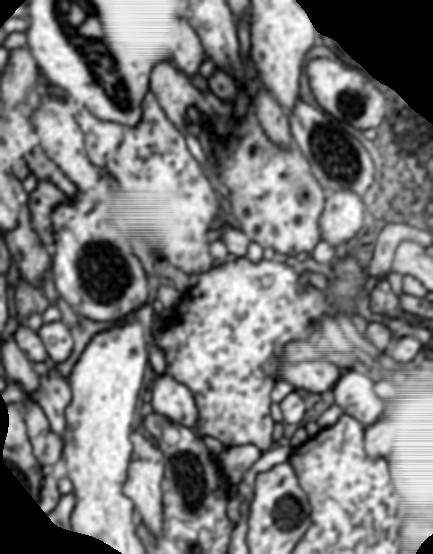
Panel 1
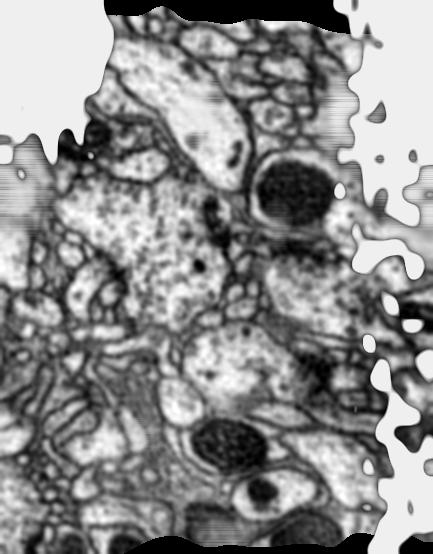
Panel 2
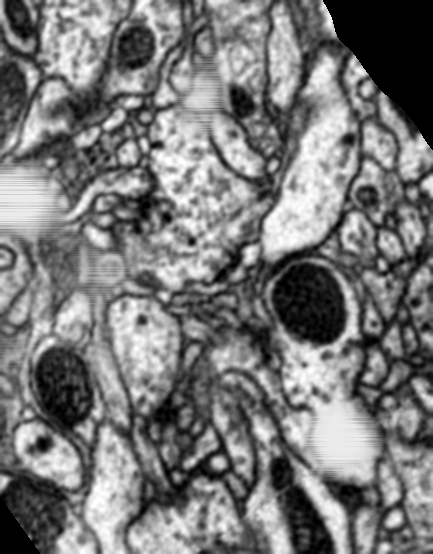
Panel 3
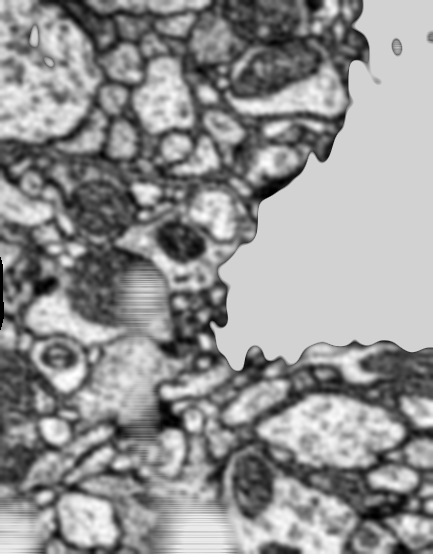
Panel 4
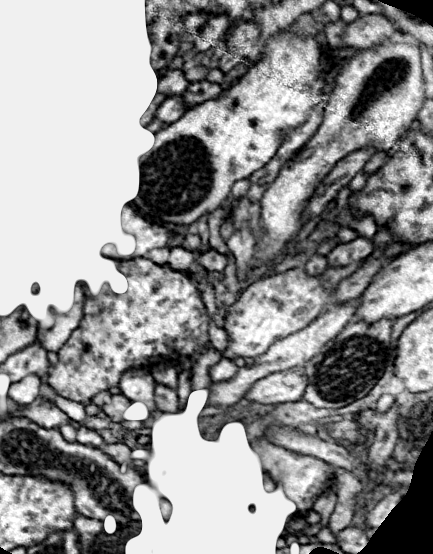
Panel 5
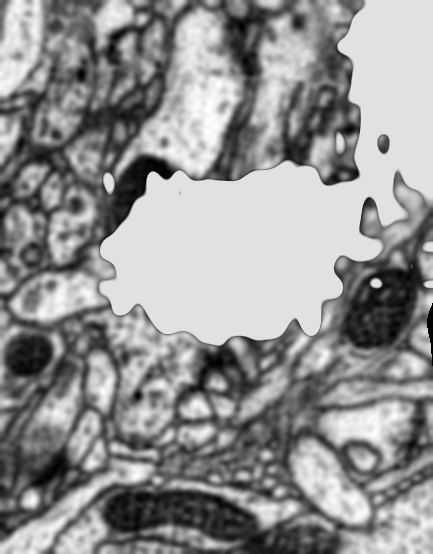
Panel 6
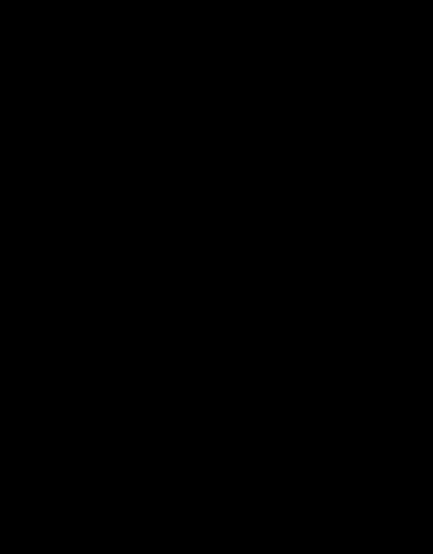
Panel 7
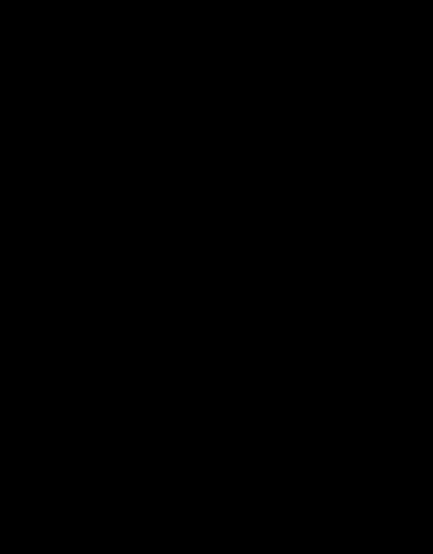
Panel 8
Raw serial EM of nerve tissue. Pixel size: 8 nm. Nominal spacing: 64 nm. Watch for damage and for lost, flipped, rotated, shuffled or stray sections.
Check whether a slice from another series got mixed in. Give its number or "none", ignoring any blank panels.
4

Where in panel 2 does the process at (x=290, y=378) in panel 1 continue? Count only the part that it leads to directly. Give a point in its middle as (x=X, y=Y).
(x=85, y=284)

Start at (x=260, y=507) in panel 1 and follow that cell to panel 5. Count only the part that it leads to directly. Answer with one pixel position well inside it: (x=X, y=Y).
(x=105, y=491)

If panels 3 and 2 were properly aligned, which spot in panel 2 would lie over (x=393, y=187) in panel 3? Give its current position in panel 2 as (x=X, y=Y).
(x=252, y=58)

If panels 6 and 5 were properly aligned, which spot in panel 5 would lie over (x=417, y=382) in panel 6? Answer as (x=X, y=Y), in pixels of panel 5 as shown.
(x=347, y=453)

